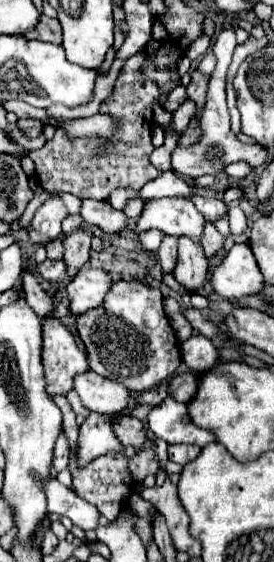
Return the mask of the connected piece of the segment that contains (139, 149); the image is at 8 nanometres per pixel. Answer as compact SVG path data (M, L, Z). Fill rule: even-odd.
M143 51L129 57L115 81L113 95L101 103L101 113L109 113L123 123L111 139L67 139L63 131L57 131L43 149L29 153L35 163L35 175L45 191L65 191L73 193L79 199L107 201L115 189L141 191L147 181L161 175L161 171L155 169L149 161L149 155L155 149L155 145L151 143L153 103L161 93L155 83L143 79L145 61L147 55L143 55ZM99 145L105 145L107 151L93 155Z

